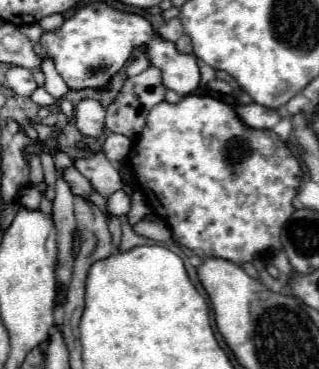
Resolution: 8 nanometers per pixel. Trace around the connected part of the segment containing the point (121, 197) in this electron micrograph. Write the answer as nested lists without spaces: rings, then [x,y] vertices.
[[[115,191],[109,201],[107,201],[107,209],[111,215],[127,215],[131,209],[131,197],[125,191]]]

